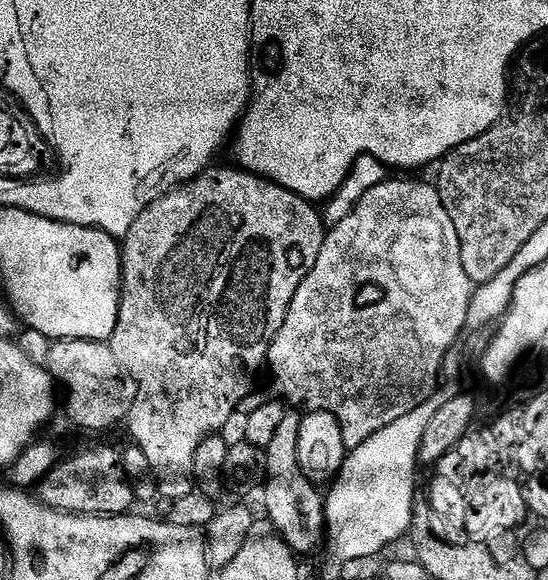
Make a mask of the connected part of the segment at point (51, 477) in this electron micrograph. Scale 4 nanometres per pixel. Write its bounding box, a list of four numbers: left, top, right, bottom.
[37,448,136,516]

